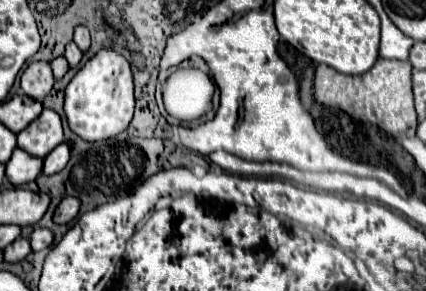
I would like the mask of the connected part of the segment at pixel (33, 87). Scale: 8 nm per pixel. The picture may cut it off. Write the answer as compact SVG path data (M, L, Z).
M34 61L30 63L22 77L20 77L20 85L22 85L22 91L32 97L32 99L38 99L42 101L50 89L54 87L54 73L52 73L52 67L48 61Z

